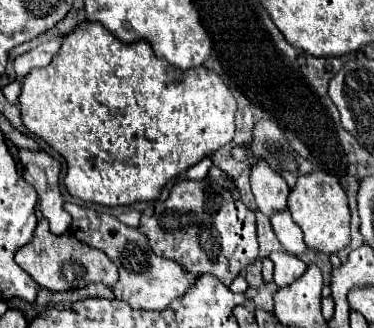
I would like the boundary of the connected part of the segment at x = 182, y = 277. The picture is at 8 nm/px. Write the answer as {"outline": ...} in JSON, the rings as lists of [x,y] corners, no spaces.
{"outline":[[[65,203],[63,207],[73,217],[69,233],[73,237],[77,237],[81,243],[101,249],[119,267],[119,281],[113,287],[113,293],[117,299],[127,301],[133,309],[161,311],[175,297],[181,297],[197,279],[195,275],[183,271],[181,265],[177,265],[175,261],[155,255],[151,251],[151,247],[147,245],[147,239],[137,229],[123,225],[117,217],[95,213],[93,209],[87,209],[87,207],[75,205],[75,203]]]}

